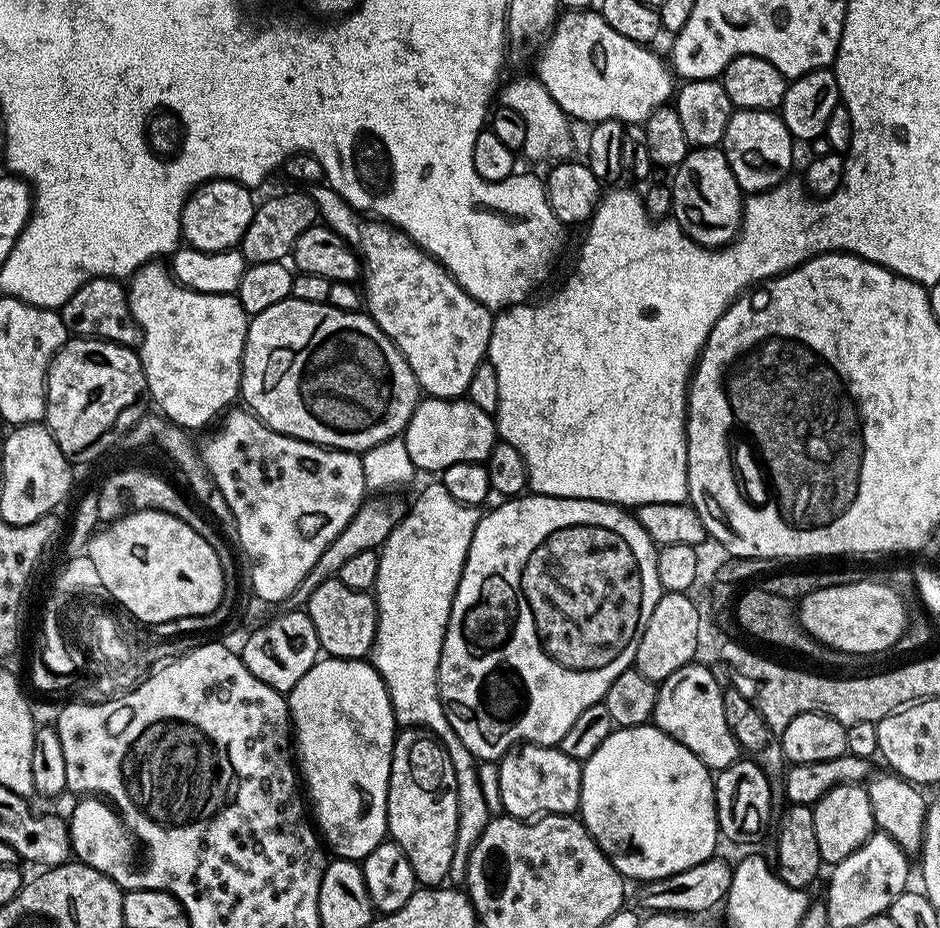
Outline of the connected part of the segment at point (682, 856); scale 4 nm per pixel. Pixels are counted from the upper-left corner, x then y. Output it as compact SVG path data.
M651 722L639 724L633 728L616 728L606 738L606 742L602 742L602 746L598 746L598 750L594 750L594 754L590 754L590 758L583 761L580 769L580 806L578 816L579 819L584 821L584 825L588 827L589 834L596 839L596 844L608 855L610 862L618 869L620 875L629 881L645 882L662 879L678 874L682 870L690 870L690 866L698 866L702 862L713 859L715 852L712 851L716 848L716 840L718 841L716 789L714 787L713 773L693 752L686 750L686 746L682 746L682 742L670 738L661 728L656 727Z

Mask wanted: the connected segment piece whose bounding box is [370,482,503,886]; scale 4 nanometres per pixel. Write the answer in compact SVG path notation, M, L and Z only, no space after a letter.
M432 482L428 484L416 496L416 501L411 505L407 505L404 517L394 526L394 530L386 538L386 542L380 545L378 551L380 553L380 561L378 562L378 578L374 589L374 599L376 602L376 613L378 614L378 626L376 627L376 637L372 643L370 653L370 663L378 670L378 674L384 679L386 690L390 694L390 702L394 710L394 718L397 725L404 728L422 728L425 732L432 733L435 739L440 741L440 747L448 753L450 762L454 766L454 778L456 779L456 797L458 798L458 830L454 838L454 858L450 858L450 870L448 871L447 883L452 886L464 886L468 883L468 863L470 862L470 854L474 850L474 846L478 846L478 838L482 838L482 830L486 830L488 821L493 819L494 814L501 813L501 792L498 786L499 765L493 761L483 761L478 766L478 761L472 755L470 750L466 750L466 746L458 738L458 734L454 734L454 726L450 726L450 722L446 718L446 710L440 701L440 659L442 658L442 646L444 645L444 635L448 629L448 619L450 618L450 610L454 602L454 594L458 590L458 582L462 578L462 570L464 563L468 557L470 550L470 542L474 538L474 530L478 526L482 512L479 507L471 508L462 502L454 502L454 498L450 498L450 494L446 494L446 490L440 483Z

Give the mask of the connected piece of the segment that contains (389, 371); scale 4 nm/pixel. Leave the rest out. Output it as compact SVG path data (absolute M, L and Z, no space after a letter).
M288 297L282 302L274 302L274 306L262 310L258 315L249 319L244 357L242 357L242 366L240 367L240 396L248 403L245 405L252 413L267 428L273 428L275 432L281 432L290 438L305 440L311 444L321 444L323 448L340 448L344 452L363 454L382 442L397 439L403 433L404 427L410 422L410 414L414 414L416 405L422 399L422 389L414 378L414 370L410 370L406 358L396 349L392 339L373 322L371 316L363 311L338 310L327 302L319 304Z

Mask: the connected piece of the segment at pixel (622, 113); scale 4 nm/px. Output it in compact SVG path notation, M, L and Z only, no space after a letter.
M568 10L556 20L551 33L539 49L540 61L535 75L550 90L550 98L562 106L562 110L573 121L619 120L625 126L643 125L655 108L665 107L674 96L674 73L669 61L652 53L651 47L622 38L614 26L607 24L596 10Z

